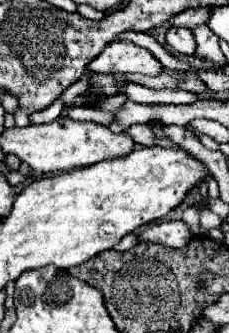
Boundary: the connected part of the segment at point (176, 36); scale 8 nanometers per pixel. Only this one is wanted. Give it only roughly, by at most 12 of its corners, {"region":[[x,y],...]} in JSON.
{"region":[[171,26],[167,44],[185,56],[195,52],[195,38],[189,28]]}

